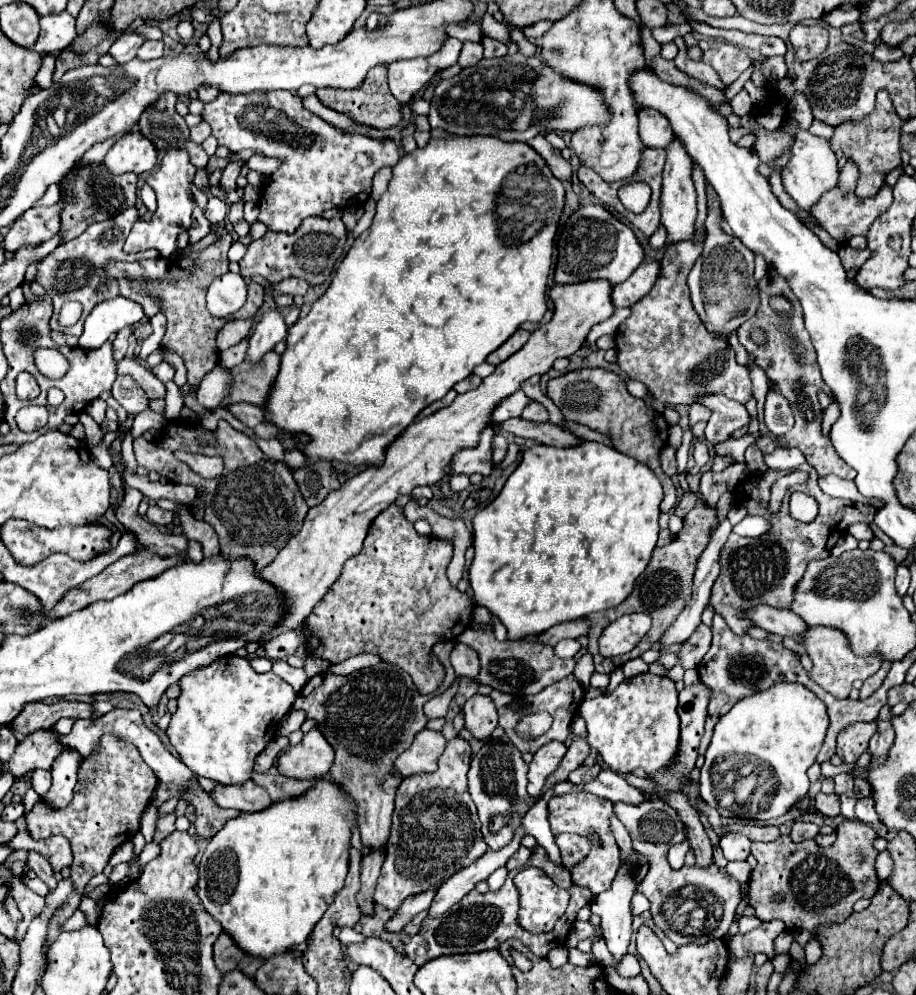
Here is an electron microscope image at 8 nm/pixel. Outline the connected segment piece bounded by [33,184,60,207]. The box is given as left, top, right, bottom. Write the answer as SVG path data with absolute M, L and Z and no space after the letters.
M52 184L46 190L44 196L34 204L33 207L49 206L55 204L60 198L60 189L58 184Z

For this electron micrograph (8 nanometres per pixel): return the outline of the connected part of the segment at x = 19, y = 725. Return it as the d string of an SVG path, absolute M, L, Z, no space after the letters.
M34 702L28 704L12 722L12 726L20 734L32 734L42 728L54 728L56 720L68 716L68 718L94 718L94 710L86 702L54 702L54 704L44 704L44 702Z

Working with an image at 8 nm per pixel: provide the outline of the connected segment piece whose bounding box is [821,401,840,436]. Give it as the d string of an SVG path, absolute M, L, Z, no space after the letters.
M832 401L832 403L823 413L823 419L821 423L821 432L823 435L825 436L829 435L829 431L830 428L832 427L832 424L836 422L839 416L840 416L839 406L838 404L836 404L836 402Z

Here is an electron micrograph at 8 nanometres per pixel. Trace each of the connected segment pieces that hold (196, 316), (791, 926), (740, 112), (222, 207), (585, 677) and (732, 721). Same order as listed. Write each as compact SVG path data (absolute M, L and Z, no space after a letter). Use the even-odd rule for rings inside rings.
M212 226L214 232L220 234L220 240L206 250L192 252L190 256L176 260L170 264L170 270L164 280L148 282L146 286L130 284L132 288L140 288L150 292L152 296L162 298L162 314L166 316L166 334L162 340L162 348L170 348L182 356L187 369L187 383L190 386L200 384L200 380L218 366L218 348L216 334L224 326L224 320L216 320L208 314L206 308L206 290L214 278L228 272L228 248L232 244L232 236L224 228Z
M844 820L836 828L836 842L828 848L818 846L814 840L804 840L800 844L794 844L790 836L780 836L774 842L754 842L752 844L752 856L758 860L758 866L752 870L750 876L750 906L756 910L756 916L764 922L778 918L786 924L790 932L796 930L808 930L814 938L818 938L818 928L824 924L842 924L852 914L852 906L860 898L822 898L822 886L824 892L830 894L874 894L878 890L878 874L876 874L876 858L878 850L874 848L874 840L878 834L872 826L858 822L858 820ZM774 896L782 896L782 900L774 900Z
M744 88L732 98L730 104L732 104L732 112L736 116L746 116L752 110L752 100L750 100L750 96L748 96L748 92Z
M212 196L212 198L208 200L208 208L204 210L204 216L206 216L212 224L218 224L218 222L224 222L226 214L228 214L228 204L226 204L224 200Z
M590 653L584 654L576 663L573 675L587 689L590 686L590 678L595 672L593 657Z
M780 682L764 692L736 702L736 706L732 706L732 710L724 714L714 728L704 766L700 770L700 796L716 808L710 768L718 756L724 756L724 760L736 760L736 756L744 756L744 760L758 758L760 764L768 764L768 772L772 772L772 780L776 780L776 792L772 800L768 800L768 814L764 816L784 816L808 794L810 780L806 776L806 770L816 762L828 726L830 718L826 704L798 682Z

